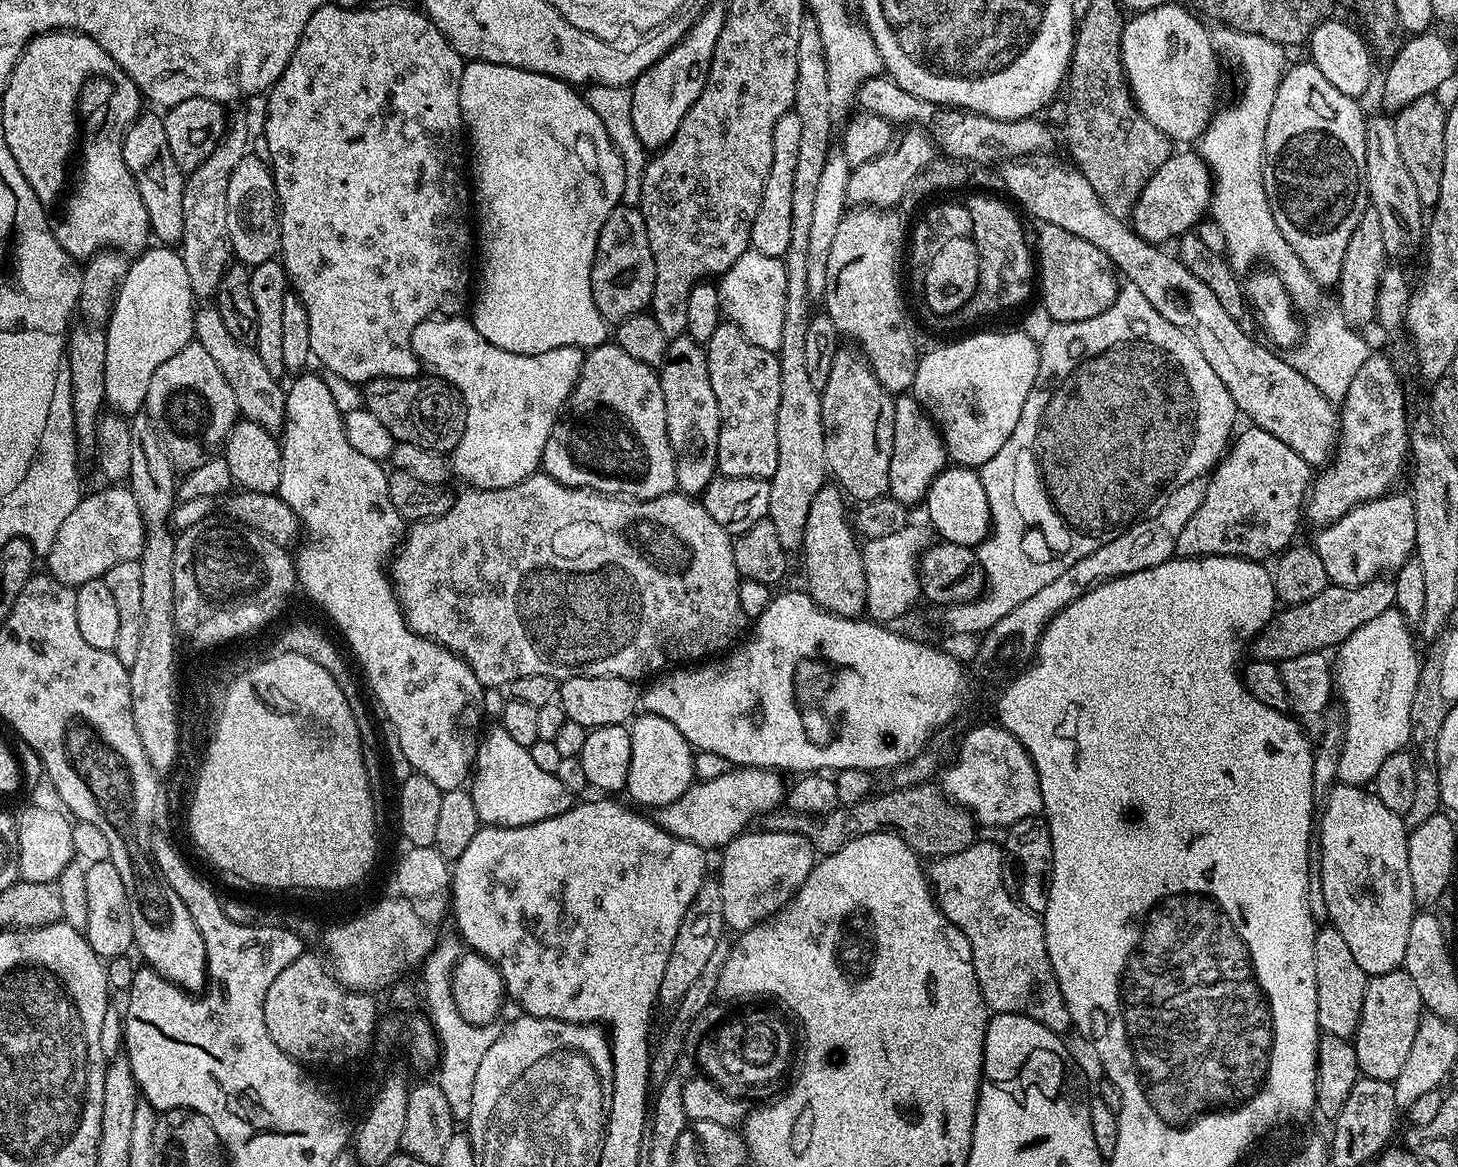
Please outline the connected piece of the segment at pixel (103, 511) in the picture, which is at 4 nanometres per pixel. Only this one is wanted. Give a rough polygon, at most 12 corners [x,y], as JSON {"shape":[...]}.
{"shape":[[131,491],[85,495],[62,522],[47,575],[79,586],[139,560]]}

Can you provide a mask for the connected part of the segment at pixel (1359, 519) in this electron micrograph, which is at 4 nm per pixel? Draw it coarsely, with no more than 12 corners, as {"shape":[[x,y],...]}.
{"shape":[[1385,494],[1314,541],[1329,581],[1356,588],[1416,551],[1411,495]]}

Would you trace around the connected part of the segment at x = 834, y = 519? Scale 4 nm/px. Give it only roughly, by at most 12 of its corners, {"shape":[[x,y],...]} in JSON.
{"shape":[[832,482],[814,494],[806,591],[856,618],[868,602],[857,533]]}

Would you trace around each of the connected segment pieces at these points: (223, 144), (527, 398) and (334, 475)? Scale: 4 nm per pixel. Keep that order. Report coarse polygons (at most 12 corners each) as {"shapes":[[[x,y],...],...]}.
{"shapes":[[[236,124],[182,190],[178,251],[196,298],[233,259],[226,186],[250,132]],[[460,314],[412,332],[464,402],[450,453],[472,488],[541,467],[578,348],[510,354]],[[323,375],[284,394],[278,495],[336,623],[413,773],[465,787],[470,665],[406,621],[385,465]]]}

